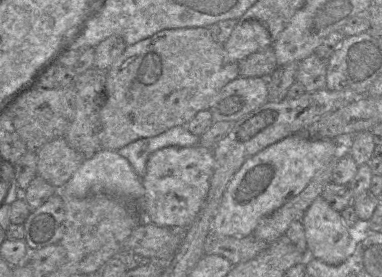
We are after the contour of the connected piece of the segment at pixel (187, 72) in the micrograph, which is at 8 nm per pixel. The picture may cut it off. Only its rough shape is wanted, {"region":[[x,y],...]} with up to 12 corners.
{"region":[[207,27],[127,45],[101,148],[188,124],[239,76]]}

